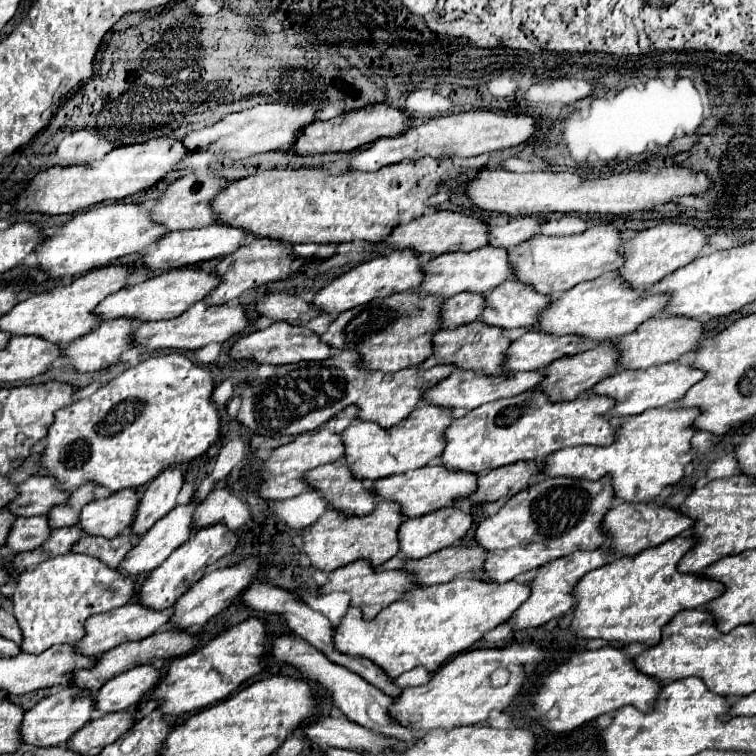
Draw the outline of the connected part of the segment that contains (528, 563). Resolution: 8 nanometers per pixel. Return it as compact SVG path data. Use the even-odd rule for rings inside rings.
M545 477L533 483L529 489L513 495L497 515L479 523L475 541L491 551L485 561L485 571L491 581L507 583L521 573L549 563L549 559L607 545L609 535L601 531L601 523L615 501L617 495L613 495L613 483L609 483L609 479L589 483L587 479Z

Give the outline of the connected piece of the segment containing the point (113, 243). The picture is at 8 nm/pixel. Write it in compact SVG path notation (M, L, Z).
M113 203L89 209L85 213L75 215L67 221L61 231L49 237L43 245L35 249L37 265L51 273L51 277L65 275L83 275L95 267L105 267L111 261L137 253L143 247L149 247L167 235L165 227L157 227L153 223L151 213L141 203Z

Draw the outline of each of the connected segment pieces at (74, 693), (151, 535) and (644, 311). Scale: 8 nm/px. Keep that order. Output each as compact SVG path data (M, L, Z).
M75 685L63 687L59 693L41 699L31 711L25 713L21 725L21 737L25 743L37 747L65 745L71 739L71 735L75 735L81 727L85 727L91 721L93 709L95 709L95 695L89 689L79 689Z
M193 497L189 503L185 505L177 505L173 511L169 511L163 519L159 519L143 537L141 541L127 553L127 557L123 559L123 563L117 567L121 573L125 575L133 575L137 577L139 573L149 573L153 571L155 567L159 567L179 545L183 545L189 535L193 533L193 515L195 515L195 509L203 503L203 499L199 497Z
M605 273L599 279L575 285L559 299L555 297L553 303L541 313L541 319L535 327L553 335L577 333L595 341L613 341L633 333L633 329L637 329L641 323L659 315L667 303L669 295L653 295L647 289L629 287L619 273Z

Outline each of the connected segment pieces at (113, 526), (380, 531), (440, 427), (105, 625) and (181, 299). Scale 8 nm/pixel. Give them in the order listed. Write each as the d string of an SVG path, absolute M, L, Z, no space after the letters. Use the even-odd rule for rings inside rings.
M119 491L107 499L91 501L81 511L79 527L89 535L101 535L113 539L129 533L139 507L137 491Z
M381 501L373 513L369 515L337 515L337 511L329 509L319 517L317 523L313 523L307 531L303 531L303 547L301 551L309 555L311 565L321 571L335 571L339 567L345 567L347 563L353 563L357 559L369 559L373 567L379 567L387 559L395 557L399 551L397 543L397 531L401 523L405 521L405 515L397 511L397 503Z
M421 403L401 425L395 425L389 431L383 431L383 427L373 421L351 423L351 427L343 433L345 457L341 463L349 465L357 479L381 479L409 469L441 463L445 449L443 435L449 423L453 423L453 411L441 411L441 407L429 407L429 403Z
M133 601L133 603L127 603L125 607L117 607L117 611L107 611L107 613L101 613L101 615L93 615L85 623L87 633L81 641L77 641L77 647L79 647L79 651L83 651L83 655L97 657L97 655L103 655L103 653L115 649L121 643L141 641L143 637L149 637L155 631L159 631L159 627L165 627L171 619L171 611L173 611L173 607L157 611L157 609L145 607L139 601Z
M179 267L165 271L157 277L151 277L143 283L137 283L133 287L121 289L117 293L111 293L107 299L103 299L95 313L103 319L117 319L117 317L133 317L139 321L159 321L159 319L173 319L181 315L189 305L205 299L217 285L221 283L221 277L215 271L207 271L201 267Z

